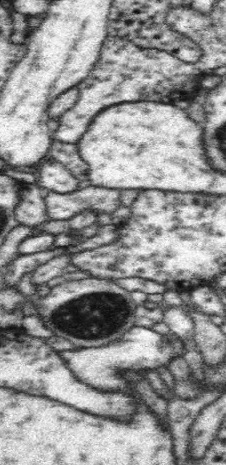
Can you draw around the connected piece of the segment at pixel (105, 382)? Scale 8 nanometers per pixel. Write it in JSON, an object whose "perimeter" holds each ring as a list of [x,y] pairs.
{"perimeter":[[[133,326],[122,337],[107,345],[106,347],[97,348],[76,348],[65,351],[65,357],[69,357],[69,369],[75,373],[75,377],[91,387],[103,389],[103,391],[121,391],[121,393],[133,394],[133,389],[127,385],[127,381],[121,381],[115,373],[115,369],[129,369],[143,373],[143,371],[157,371],[161,368],[167,368],[167,363],[171,357],[183,357],[183,347],[179,340],[167,340],[163,335],[155,333],[143,327]]]}

